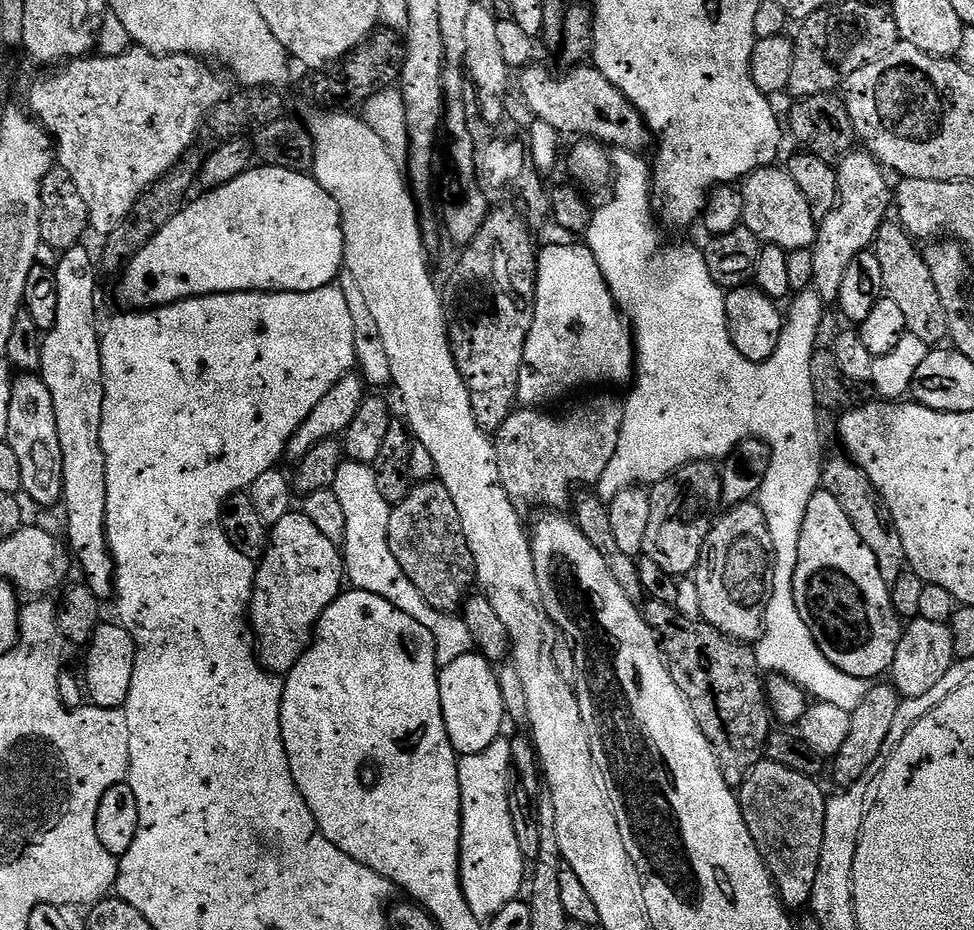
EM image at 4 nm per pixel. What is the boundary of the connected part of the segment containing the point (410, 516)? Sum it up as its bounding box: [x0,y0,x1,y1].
[386,478,476,613]

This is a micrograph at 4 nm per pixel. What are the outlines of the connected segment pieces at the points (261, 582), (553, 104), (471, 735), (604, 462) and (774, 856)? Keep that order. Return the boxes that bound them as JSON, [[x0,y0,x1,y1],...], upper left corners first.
[[250,510,346,674],[519,66,654,153],[440,650,506,756],[494,396,624,510],[738,758,828,910]]

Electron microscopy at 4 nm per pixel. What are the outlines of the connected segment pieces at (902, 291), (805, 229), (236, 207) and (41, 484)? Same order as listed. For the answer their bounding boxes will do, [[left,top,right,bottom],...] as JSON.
[[874,222,950,346],[740,167,818,253],[120,166,344,310],[6,374,64,510]]

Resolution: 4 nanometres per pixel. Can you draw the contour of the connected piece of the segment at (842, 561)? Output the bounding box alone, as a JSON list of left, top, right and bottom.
[794,490,902,682]

